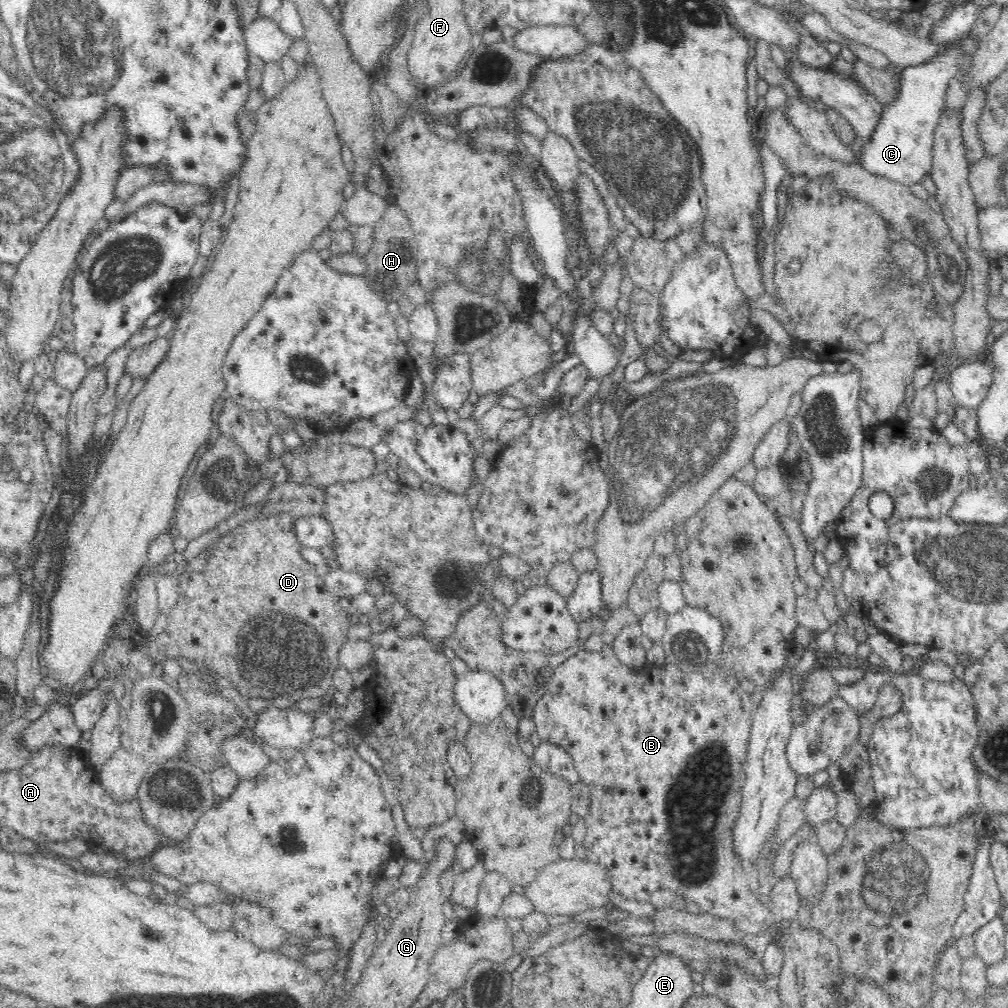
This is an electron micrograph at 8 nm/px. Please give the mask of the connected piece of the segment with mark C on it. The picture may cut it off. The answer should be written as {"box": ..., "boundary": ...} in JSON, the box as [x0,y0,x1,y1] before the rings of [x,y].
{"box":[859,34,980,183],"boundary":[[[968,34],[958,42],[941,45],[940,52],[930,62],[899,69],[898,98],[892,104],[883,106],[874,134],[868,142],[864,142],[859,154],[860,167],[894,183],[921,183],[921,179],[931,172],[934,129],[946,108],[946,87],[952,79],[960,77],[961,66],[970,60],[978,44],[980,40]]]}

